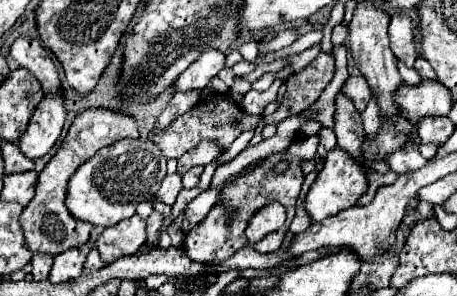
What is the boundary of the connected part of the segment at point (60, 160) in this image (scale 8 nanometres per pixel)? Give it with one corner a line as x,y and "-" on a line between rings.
89,109
73,121
67,137
63,139
63,145
59,147
55,157
47,163
47,167
39,173
35,197
31,199
31,203
21,213
21,229
23,229
25,245
31,253
47,253
47,255
55,257
55,255
59,255
71,247
81,247
83,243
87,243
93,225
71,217
71,213
67,211
67,207
65,207
67,181
75,173
75,169
79,165
83,165
85,161
89,161
101,147
113,145
113,143
127,139
127,137
129,139
139,137
137,123
133,117
127,117
127,115
121,115
115,111

